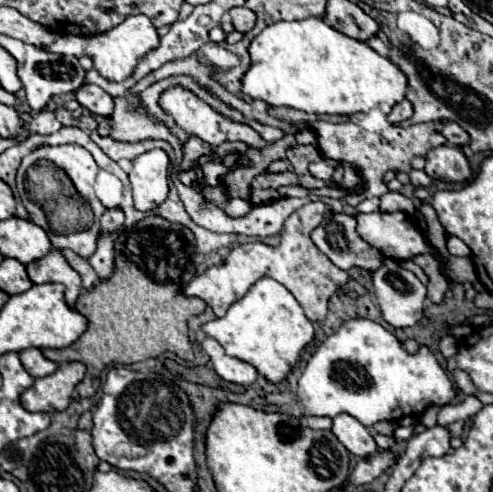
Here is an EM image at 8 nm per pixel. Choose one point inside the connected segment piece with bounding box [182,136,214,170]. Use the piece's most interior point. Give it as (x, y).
(196, 148)

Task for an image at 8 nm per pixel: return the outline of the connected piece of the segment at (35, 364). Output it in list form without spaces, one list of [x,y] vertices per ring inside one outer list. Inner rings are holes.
[[[32,348],[32,350],[22,350],[20,352],[20,360],[22,360],[22,366],[26,368],[26,372],[32,376],[32,378],[42,378],[42,376],[48,376],[56,370],[56,364],[48,358],[42,356],[40,350]]]

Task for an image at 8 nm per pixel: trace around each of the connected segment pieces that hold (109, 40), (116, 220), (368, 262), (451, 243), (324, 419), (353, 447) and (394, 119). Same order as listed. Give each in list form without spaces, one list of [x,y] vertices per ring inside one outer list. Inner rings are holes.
[[[138,14],[138,16],[128,16],[122,24],[118,24],[116,28],[104,32],[104,34],[96,34],[96,36],[76,36],[76,34],[58,34],[56,40],[52,42],[52,46],[42,46],[42,50],[48,52],[60,52],[60,54],[74,54],[74,56],[84,56],[88,54],[94,60],[96,70],[112,80],[112,82],[122,82],[124,78],[128,78],[134,72],[136,62],[148,54],[150,50],[154,50],[160,42],[160,36],[156,32],[156,28],[152,26],[152,22]]]
[[[120,208],[106,210],[106,212],[102,214],[102,220],[100,220],[100,224],[102,224],[102,232],[104,232],[104,234],[108,234],[108,232],[114,232],[114,230],[122,228],[122,224],[124,224],[124,212],[122,212]]]
[[[344,212],[326,216],[312,230],[310,238],[318,250],[324,252],[342,270],[360,266],[374,272],[382,264],[382,254],[358,236],[354,216]]]
[[[448,236],[448,252],[454,256],[470,256],[468,246],[456,236]]]
[[[304,416],[304,418],[302,418],[302,424],[306,424],[306,426],[312,428],[312,430],[330,430],[332,420],[330,420],[328,416],[312,416],[312,418]]]
[[[338,414],[334,418],[334,426],[332,432],[338,436],[338,440],[356,456],[366,458],[376,454],[378,446],[370,434],[370,430],[360,424],[356,418],[352,418],[350,414]]]
[[[402,100],[400,104],[396,104],[396,106],[392,108],[392,112],[390,112],[386,118],[388,118],[388,122],[398,124],[398,122],[408,120],[410,116],[412,116],[412,104],[410,104],[408,100]]]

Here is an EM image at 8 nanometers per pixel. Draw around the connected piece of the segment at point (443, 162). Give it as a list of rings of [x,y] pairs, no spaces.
[[[438,146],[426,154],[424,172],[442,182],[466,182],[472,178],[470,164],[458,146]]]

